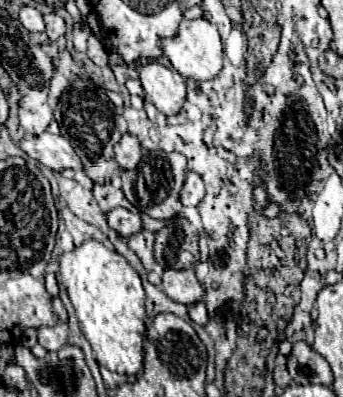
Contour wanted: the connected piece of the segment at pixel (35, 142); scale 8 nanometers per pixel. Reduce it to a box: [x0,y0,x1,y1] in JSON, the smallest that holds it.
[18,131,80,171]

